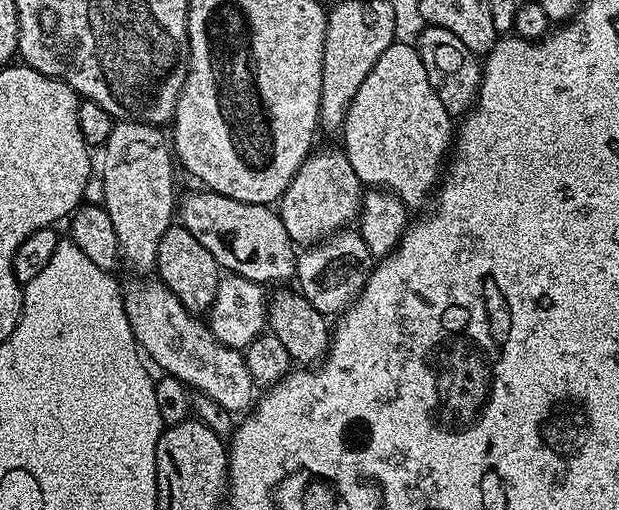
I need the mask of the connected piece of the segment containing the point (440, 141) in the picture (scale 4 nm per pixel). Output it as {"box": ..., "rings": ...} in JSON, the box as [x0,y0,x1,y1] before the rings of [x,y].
{"box":[343,39,455,207],"rings":[[[397,39],[379,55],[351,99],[344,133],[343,151],[362,186],[393,193],[409,207],[434,192],[455,140],[455,121],[439,103],[416,44]]]}

